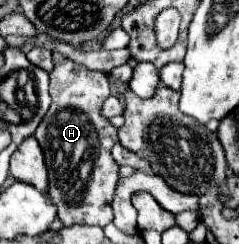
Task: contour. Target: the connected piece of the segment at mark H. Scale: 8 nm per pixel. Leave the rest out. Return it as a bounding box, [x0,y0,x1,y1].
[34,52,120,228]

